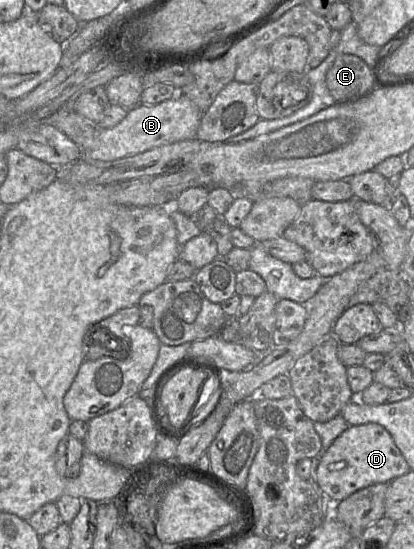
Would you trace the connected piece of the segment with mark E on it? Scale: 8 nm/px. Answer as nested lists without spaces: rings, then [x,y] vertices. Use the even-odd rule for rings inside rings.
[[[351,21],[340,31],[339,43],[330,50],[324,61],[317,67],[308,68],[305,71],[312,87],[312,99],[305,107],[281,119],[259,119],[253,127],[239,135],[228,138],[225,142],[233,144],[253,139],[300,122],[337,102],[353,101],[367,95],[373,90],[373,79],[370,68],[374,62],[378,47],[365,43],[358,36],[357,24]]]

